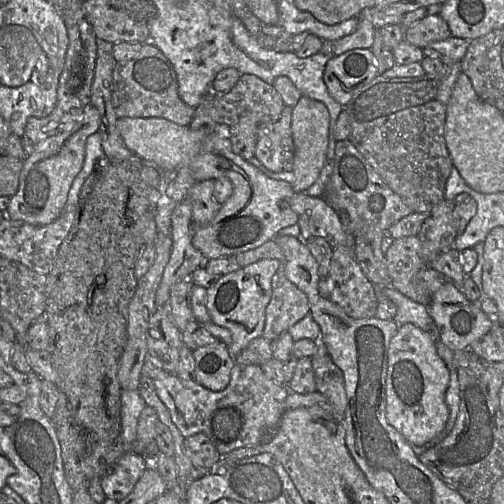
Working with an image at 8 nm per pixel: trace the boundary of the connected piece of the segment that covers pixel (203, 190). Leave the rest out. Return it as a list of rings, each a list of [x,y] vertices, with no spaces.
[[[214,180],[197,181],[188,191],[187,199],[192,206],[192,221],[196,227],[208,224],[221,208],[213,195]]]

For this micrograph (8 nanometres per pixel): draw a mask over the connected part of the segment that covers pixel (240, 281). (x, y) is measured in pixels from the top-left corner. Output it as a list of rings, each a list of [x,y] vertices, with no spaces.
[[[264,258],[237,271],[221,275],[219,280],[207,288],[207,309],[211,320],[227,328],[231,336],[228,346],[230,354],[236,358],[255,338],[263,335],[266,308],[272,295],[272,277],[280,268],[280,260]]]

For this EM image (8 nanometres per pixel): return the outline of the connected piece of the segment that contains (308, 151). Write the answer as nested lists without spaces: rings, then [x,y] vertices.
[[[302,96],[297,104],[292,107],[291,129],[295,149],[292,169],[292,172],[295,176],[295,180],[292,183],[292,188],[294,192],[305,192],[318,178],[320,171],[325,163],[326,152],[329,142],[329,124],[329,112],[321,102]]]

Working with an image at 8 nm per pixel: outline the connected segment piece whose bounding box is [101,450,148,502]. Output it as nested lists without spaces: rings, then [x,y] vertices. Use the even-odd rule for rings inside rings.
[[[129,450],[101,477],[102,489],[107,498],[119,502],[135,487],[136,483],[148,467],[148,459],[142,454]]]

